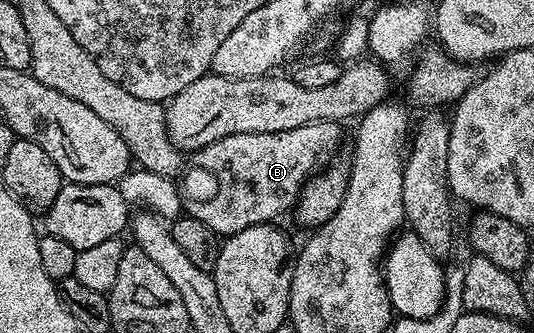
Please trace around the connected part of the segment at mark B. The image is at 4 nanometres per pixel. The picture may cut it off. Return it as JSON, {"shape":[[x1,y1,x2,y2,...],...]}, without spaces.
{"shape":[[322,122,297,126,294,130,282,130,274,134,230,134,218,142,207,144,191,157,192,165,189,168,187,165,179,177,183,211,199,222,204,222,220,238,238,234,238,230,246,230,246,226,279,221,283,212,291,213,295,209,300,189,317,171,316,163,320,159,328,162,335,157,332,155,340,144,340,128,341,125,337,122]]}

